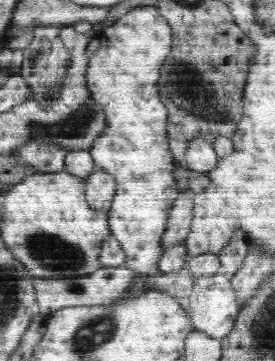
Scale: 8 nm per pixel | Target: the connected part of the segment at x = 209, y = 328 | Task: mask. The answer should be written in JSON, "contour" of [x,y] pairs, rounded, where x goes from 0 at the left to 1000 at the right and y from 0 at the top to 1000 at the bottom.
{"contour":[[[796,753],[709,767],[684,850],[705,914],[804,942],[847,914],[873,839],[844,778]]]}

